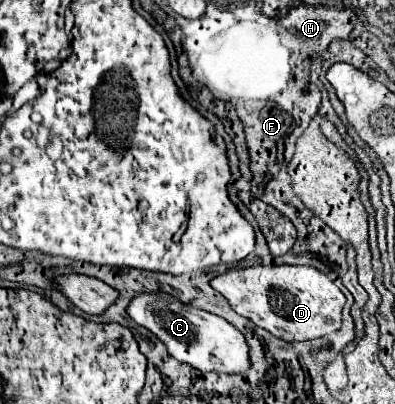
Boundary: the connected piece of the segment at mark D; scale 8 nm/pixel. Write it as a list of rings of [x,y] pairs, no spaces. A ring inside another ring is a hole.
[[[255,265],[249,269],[229,269],[211,281],[233,311],[251,319],[257,327],[269,331],[283,341],[309,341],[323,337],[341,323],[345,295],[321,271],[295,265]]]

